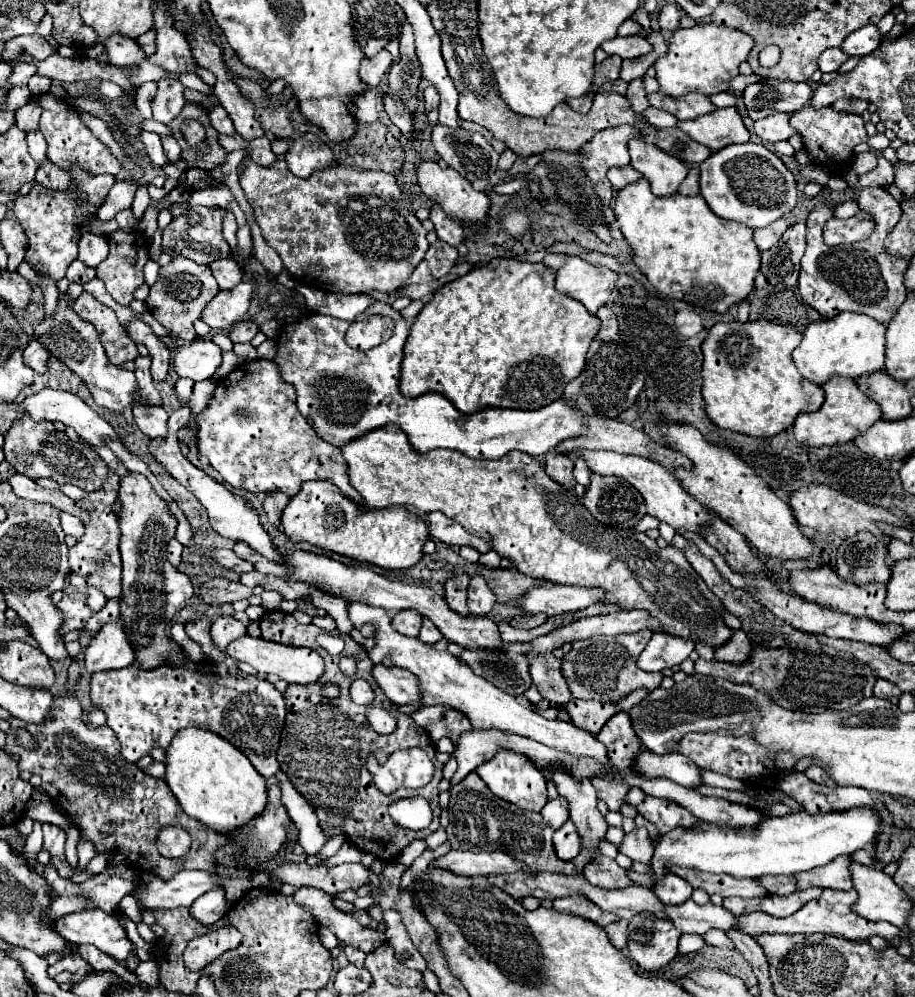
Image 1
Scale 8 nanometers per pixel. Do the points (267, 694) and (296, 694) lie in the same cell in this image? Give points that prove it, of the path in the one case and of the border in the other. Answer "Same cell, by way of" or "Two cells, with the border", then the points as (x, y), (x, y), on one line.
Two cells, with the border (280, 769), (279, 762), (277, 761), (276, 756), (277, 749), (279, 749), (281, 731), (283, 730), (287, 714), (286, 701), (285, 696), (283, 694)

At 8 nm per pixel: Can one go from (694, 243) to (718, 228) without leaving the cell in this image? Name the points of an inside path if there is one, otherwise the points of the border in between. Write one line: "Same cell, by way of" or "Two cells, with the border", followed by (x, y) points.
Same cell, by way of (706, 233)

